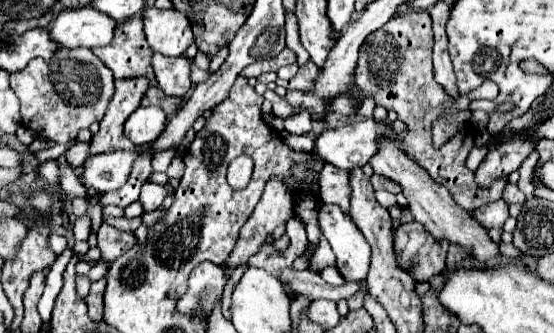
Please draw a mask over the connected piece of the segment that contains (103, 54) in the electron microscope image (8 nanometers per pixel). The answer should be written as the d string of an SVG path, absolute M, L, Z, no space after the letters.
M130 18L124 24L118 24L114 40L104 48L94 48L92 52L114 72L114 78L146 76L152 84L156 84L152 50L144 40L142 18Z

